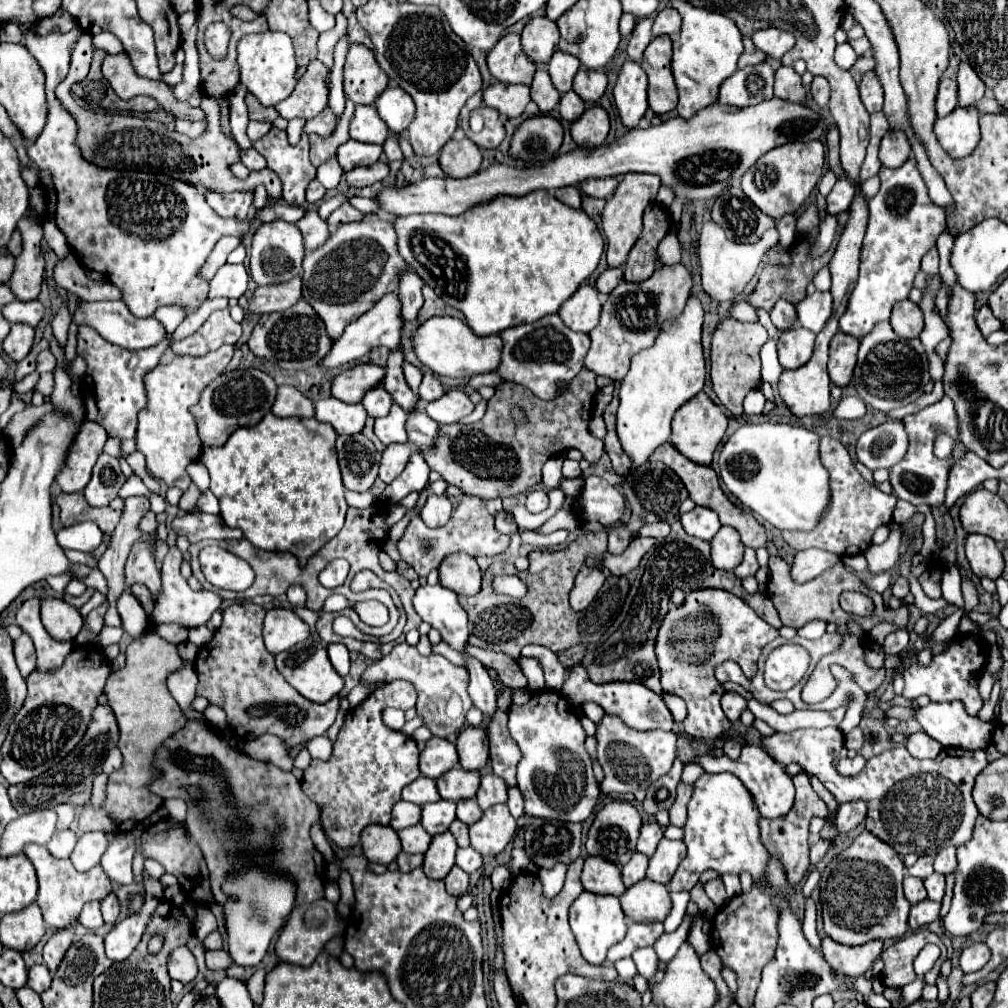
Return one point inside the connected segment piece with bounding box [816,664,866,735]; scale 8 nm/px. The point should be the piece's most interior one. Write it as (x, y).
(847, 694)

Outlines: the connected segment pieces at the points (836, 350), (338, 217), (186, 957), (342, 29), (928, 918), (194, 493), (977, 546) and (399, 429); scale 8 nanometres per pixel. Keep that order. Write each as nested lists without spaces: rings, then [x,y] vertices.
[[[838,331],[830,343],[830,359],[828,359],[828,375],[834,385],[846,387],[852,379],[852,371],[856,365],[860,341],[852,335]]]
[[[344,203],[342,207],[338,207],[330,217],[328,217],[328,223],[330,223],[330,227],[332,229],[336,229],[336,227],[340,227],[340,225],[344,225],[344,223],[358,223],[358,221],[362,221],[364,219],[364,215],[362,213],[358,213],[350,203]]]
[[[178,947],[172,951],[168,959],[168,973],[172,979],[186,983],[192,983],[196,977],[196,959],[186,947]]]
[[[336,15],[336,25],[330,31],[320,33],[318,39],[318,61],[322,61],[326,67],[332,67],[332,53],[334,53],[334,45],[336,41],[346,33],[346,17],[344,15]]]
[[[924,899],[924,901],[920,901],[918,905],[912,907],[908,925],[910,925],[912,929],[924,927],[924,925],[936,921],[936,919],[938,919],[938,913],[940,913],[940,903],[934,903],[934,901],[930,901],[930,899]]]
[[[194,483],[190,485],[190,489],[188,491],[184,491],[184,495],[182,495],[182,499],[180,499],[180,507],[186,507],[186,509],[192,509],[194,505],[196,505],[196,501],[198,501],[198,497],[200,497],[202,493],[200,493],[200,489],[198,487],[194,487]]]
[[[968,535],[966,557],[976,577],[998,579],[1004,571],[1002,551],[994,539],[986,535]]]
[[[394,403],[392,409],[390,409],[390,413],[386,417],[376,419],[374,433],[378,435],[378,439],[384,445],[406,443],[406,419],[408,419],[408,413],[402,411],[402,407],[398,407]]]

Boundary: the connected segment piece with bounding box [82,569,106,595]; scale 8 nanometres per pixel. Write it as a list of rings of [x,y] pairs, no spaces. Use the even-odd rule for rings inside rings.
[[[90,569],[90,575],[82,577],[82,581],[84,581],[86,585],[90,585],[90,587],[94,587],[94,589],[98,589],[98,591],[102,591],[102,593],[106,595],[106,579],[102,577],[102,573],[100,573],[100,571]]]

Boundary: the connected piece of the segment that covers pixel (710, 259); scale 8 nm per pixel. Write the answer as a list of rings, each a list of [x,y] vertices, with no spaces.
[[[714,221],[704,223],[702,233],[700,233],[700,247],[698,247],[704,291],[710,297],[714,297],[716,301],[734,299],[746,287],[746,283],[754,277],[754,273],[758,271],[758,265],[760,265],[764,251],[768,247],[774,247],[776,243],[778,243],[776,229],[770,229],[764,235],[764,239],[760,239],[758,243],[747,244],[741,240],[729,239],[726,232],[722,231],[722,227],[718,227],[718,223],[714,223]]]

